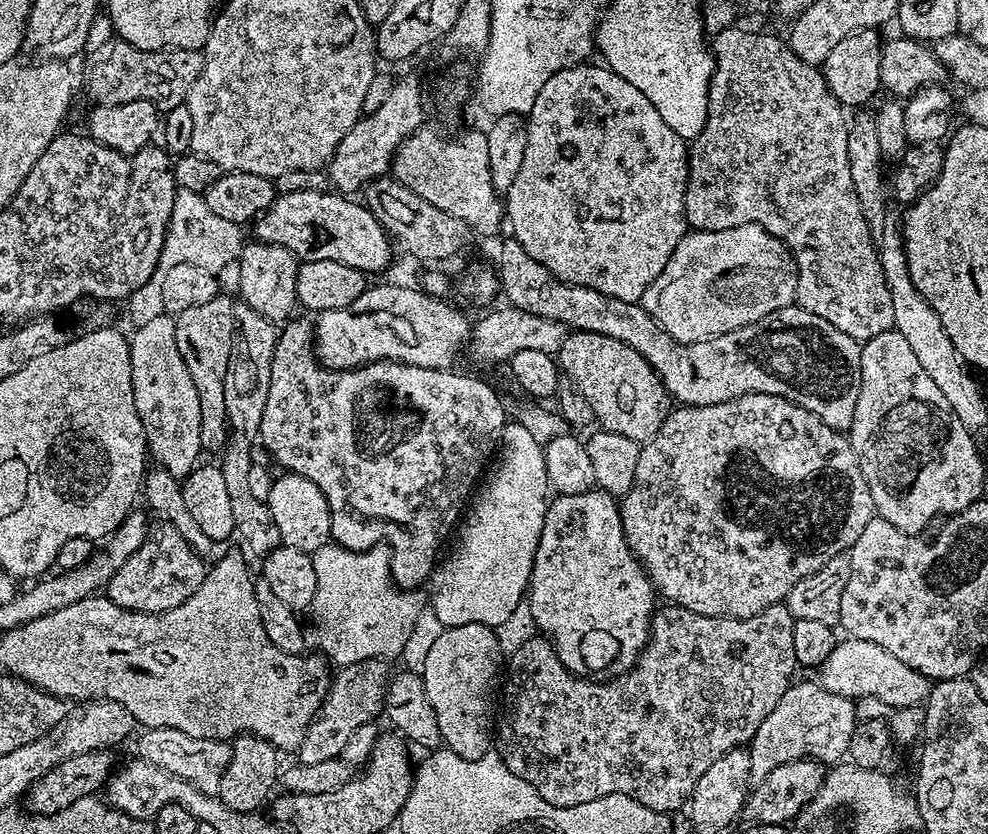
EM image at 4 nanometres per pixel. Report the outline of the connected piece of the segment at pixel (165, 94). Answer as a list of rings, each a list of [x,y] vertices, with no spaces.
[[[113,38],[99,45],[92,56],[92,65],[88,68],[88,88],[97,96],[97,101],[105,104],[125,104],[145,100],[161,113],[168,112],[174,106],[185,103],[192,83],[202,74],[204,54],[200,50],[182,50],[174,48],[166,52],[147,52],[130,46],[130,42]]]

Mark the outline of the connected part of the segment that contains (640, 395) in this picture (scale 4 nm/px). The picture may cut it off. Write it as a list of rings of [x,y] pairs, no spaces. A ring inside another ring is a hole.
[[[572,330],[562,342],[558,363],[561,373],[572,380],[582,394],[582,398],[590,402],[590,410],[594,410],[597,421],[628,420],[627,427],[630,429],[630,435],[637,442],[652,440],[654,434],[658,434],[662,422],[668,417],[670,411],[670,397],[664,388],[664,383],[650,366],[650,362],[646,362],[646,358],[642,358],[638,350],[630,350],[630,346],[626,346],[626,342],[618,342],[618,338],[606,338],[606,334]]]

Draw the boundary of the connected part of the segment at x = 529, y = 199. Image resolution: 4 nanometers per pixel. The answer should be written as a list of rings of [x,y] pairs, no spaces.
[[[585,62],[575,64],[566,70],[558,70],[542,90],[538,90],[538,98],[534,98],[534,106],[526,117],[528,133],[526,134],[526,154],[523,155],[522,166],[515,175],[514,182],[506,191],[506,224],[512,232],[511,239],[517,240],[534,258],[534,262],[542,262],[550,274],[557,276],[562,282],[574,286],[586,286],[590,290],[598,290],[610,298],[622,298],[622,302],[640,304],[646,290],[662,270],[666,270],[666,262],[670,262],[670,254],[678,246],[678,242],[686,234],[684,223],[684,195],[688,181],[688,150],[689,145],[654,110],[654,102],[638,90],[638,86],[630,86],[626,78],[614,74],[603,63]]]

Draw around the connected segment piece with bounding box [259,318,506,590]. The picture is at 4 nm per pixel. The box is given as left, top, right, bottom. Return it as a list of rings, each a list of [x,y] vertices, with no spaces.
[[[292,318],[287,321],[279,329],[276,337],[276,345],[274,346],[274,362],[270,362],[270,391],[266,397],[266,410],[262,410],[262,426],[260,427],[260,439],[259,443],[264,444],[264,448],[281,464],[285,473],[293,472],[298,474],[302,478],[310,478],[310,482],[314,482],[314,486],[318,486],[318,490],[322,490],[322,494],[326,494],[326,502],[330,506],[332,511],[332,540],[339,544],[341,548],[349,548],[355,552],[364,552],[367,548],[374,548],[385,544],[388,551],[392,554],[392,579],[396,581],[399,587],[405,590],[416,590],[421,586],[419,584],[427,585],[432,575],[432,569],[436,567],[438,563],[438,557],[441,555],[440,547],[444,544],[444,539],[448,535],[453,535],[454,529],[461,523],[462,513],[465,511],[466,505],[469,503],[470,497],[477,491],[478,485],[481,483],[482,477],[485,475],[486,469],[489,467],[490,461],[497,455],[500,439],[502,438],[502,430],[506,423],[506,417],[504,417],[504,404],[500,401],[500,396],[487,384],[484,380],[479,380],[476,376],[463,376],[462,373],[456,372],[457,370],[445,370],[443,368],[423,368],[422,366],[410,366],[409,364],[399,364],[393,360],[379,360],[373,364],[363,364],[361,368],[341,368],[339,370],[335,368],[326,368],[320,363],[314,348],[314,328],[311,323],[308,324],[304,320],[296,320]]]

